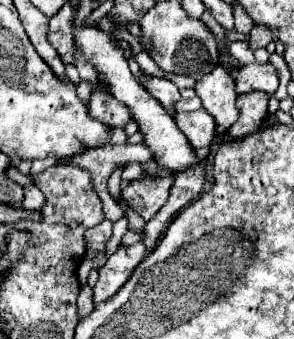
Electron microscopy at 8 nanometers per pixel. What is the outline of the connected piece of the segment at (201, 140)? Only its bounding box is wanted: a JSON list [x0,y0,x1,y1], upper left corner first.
[176,109,214,149]

